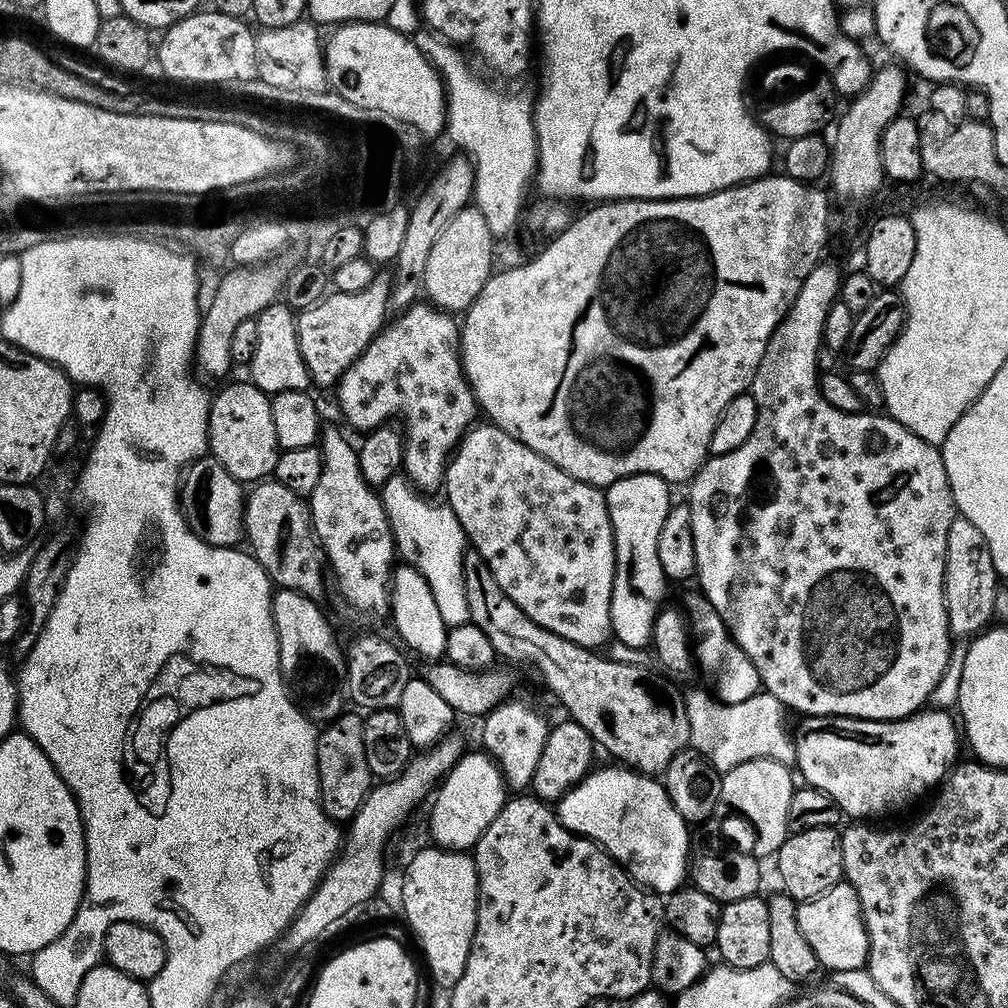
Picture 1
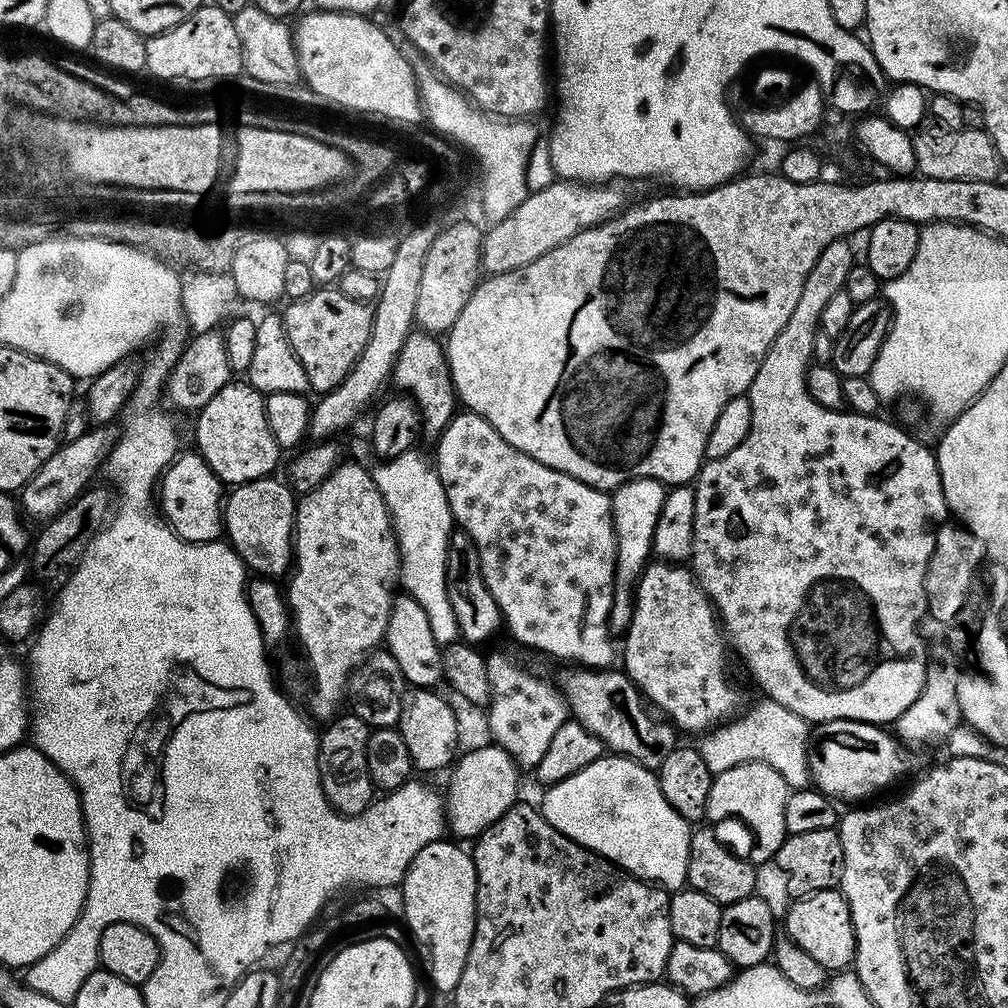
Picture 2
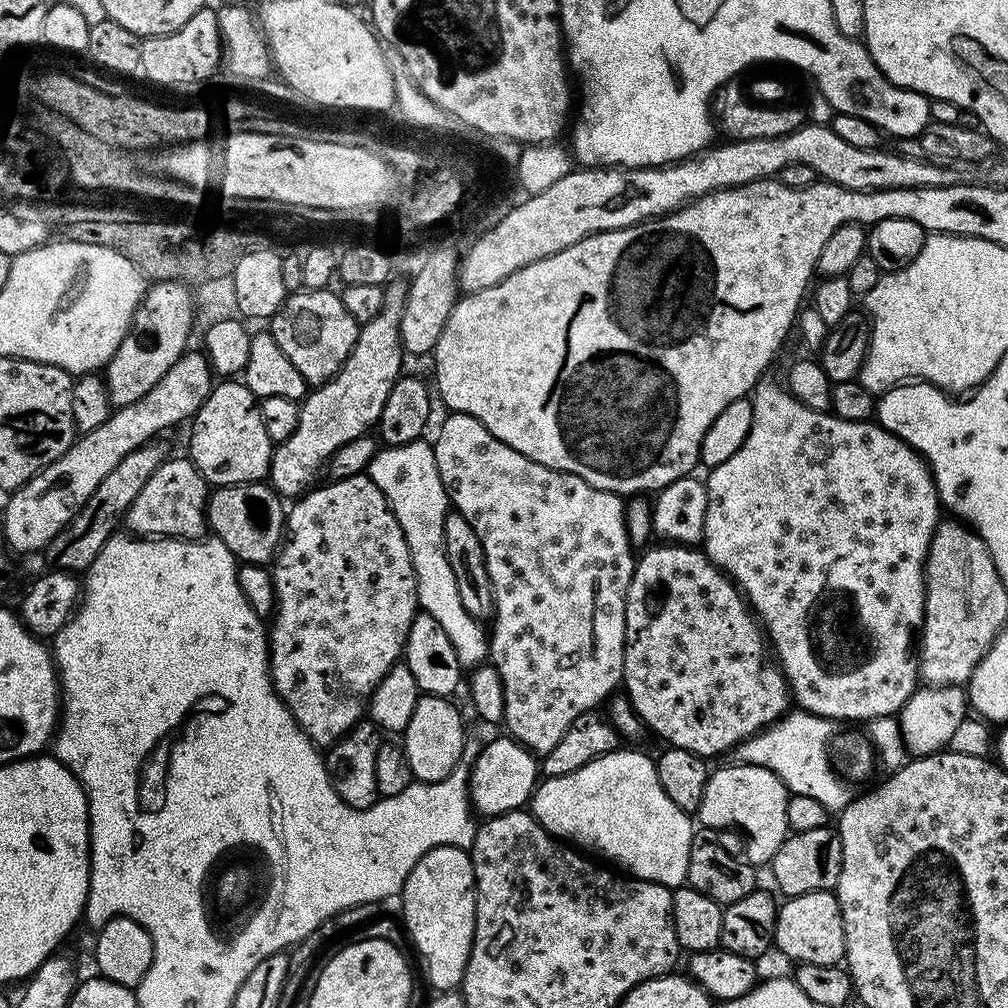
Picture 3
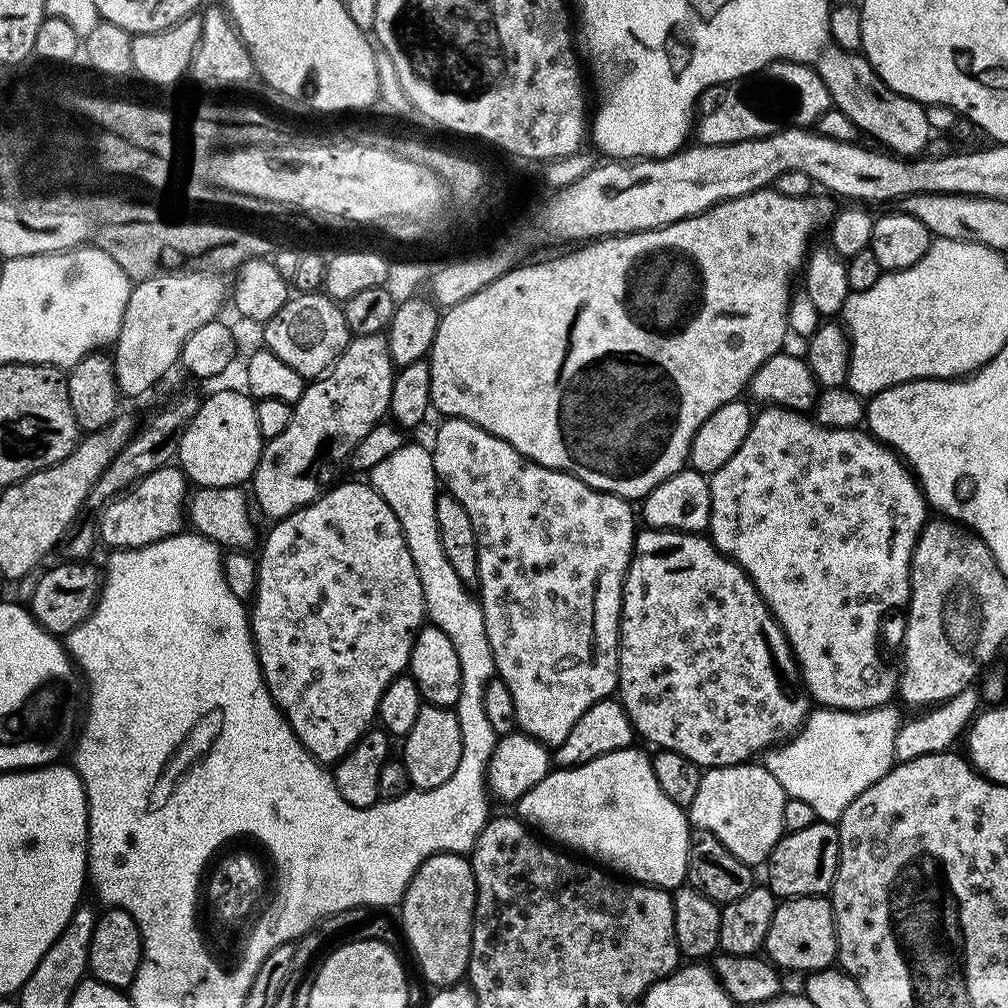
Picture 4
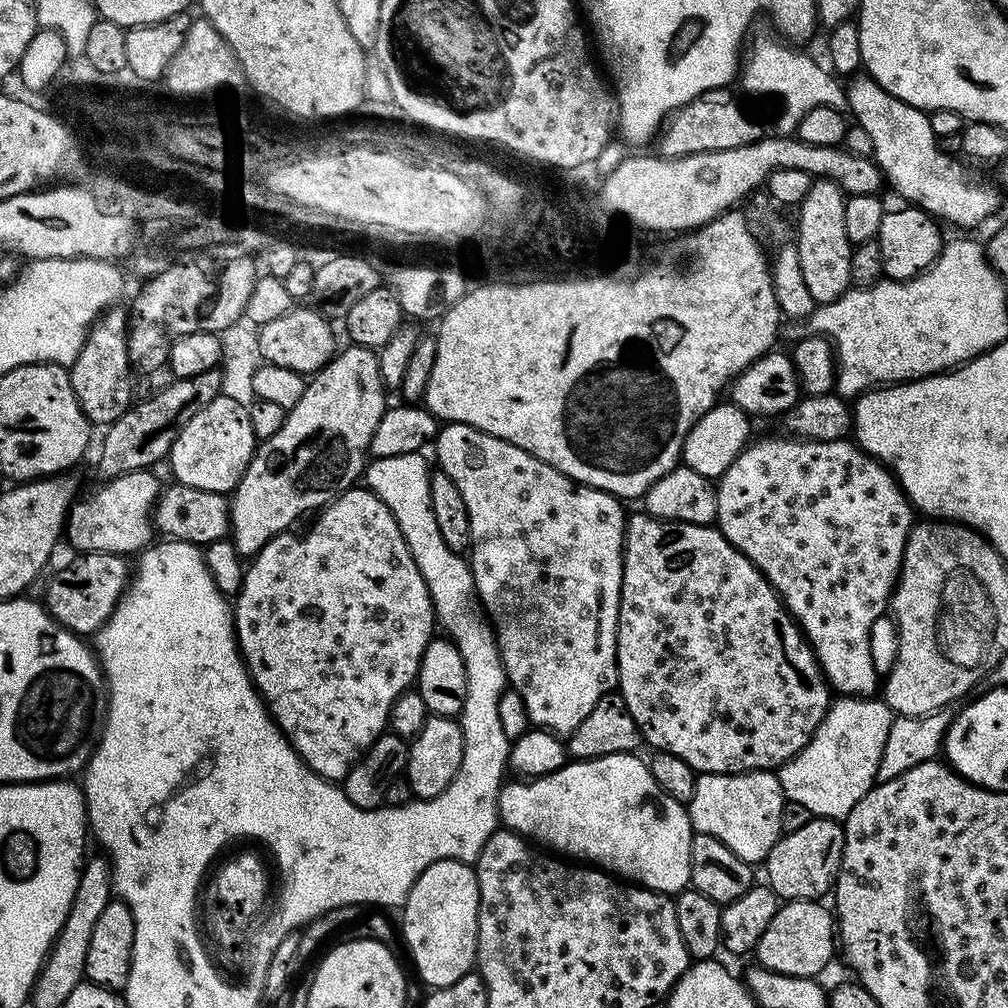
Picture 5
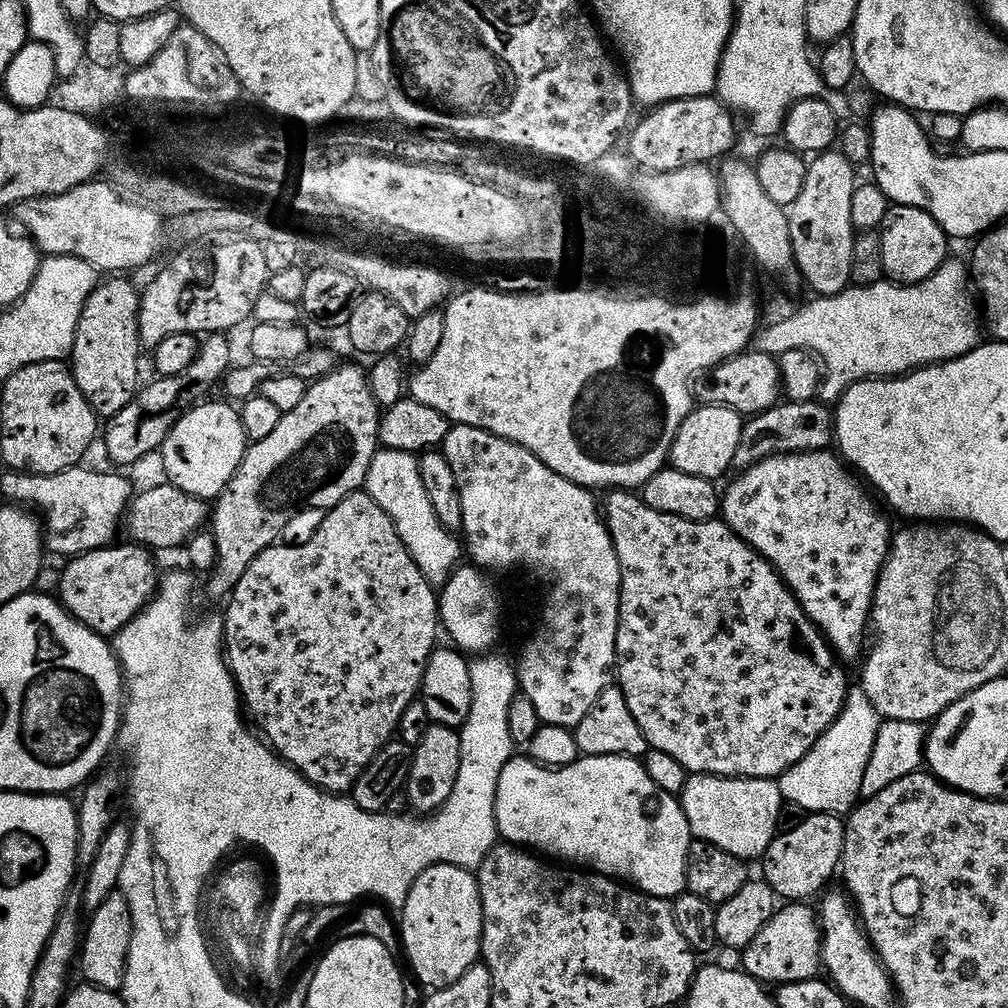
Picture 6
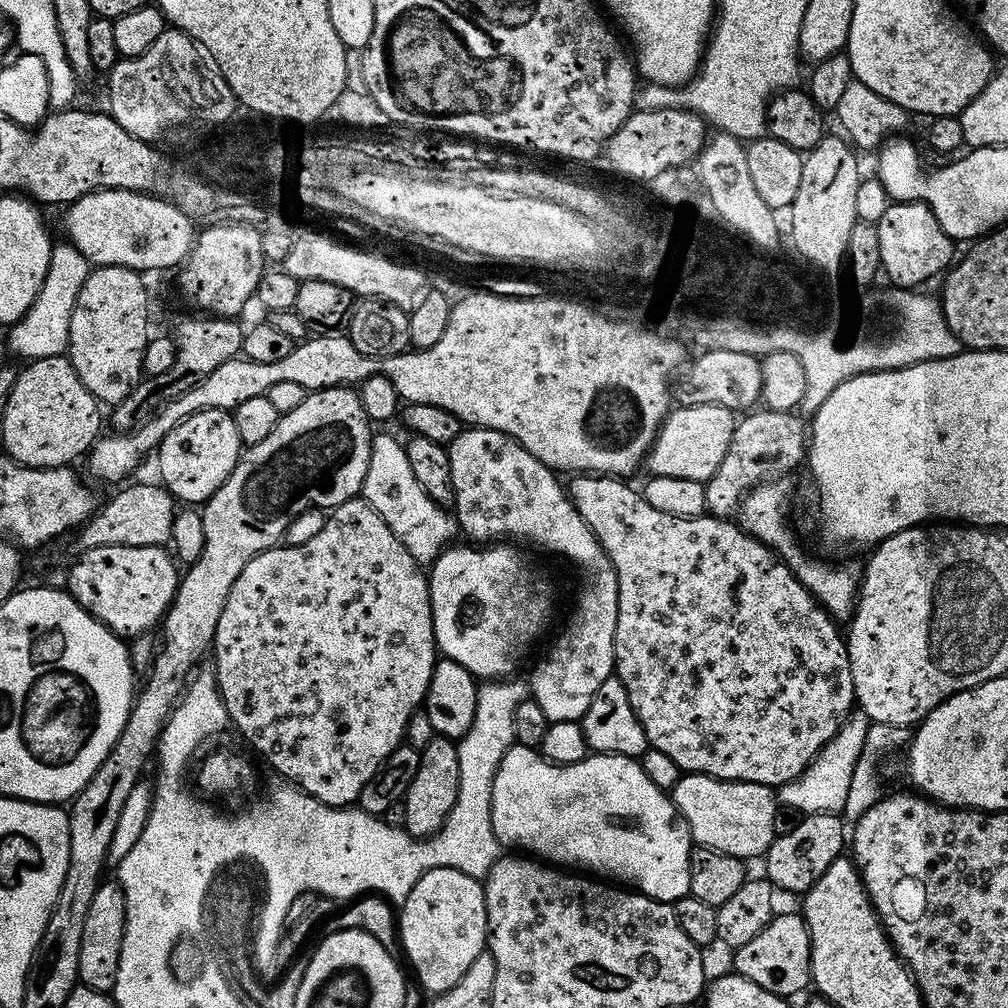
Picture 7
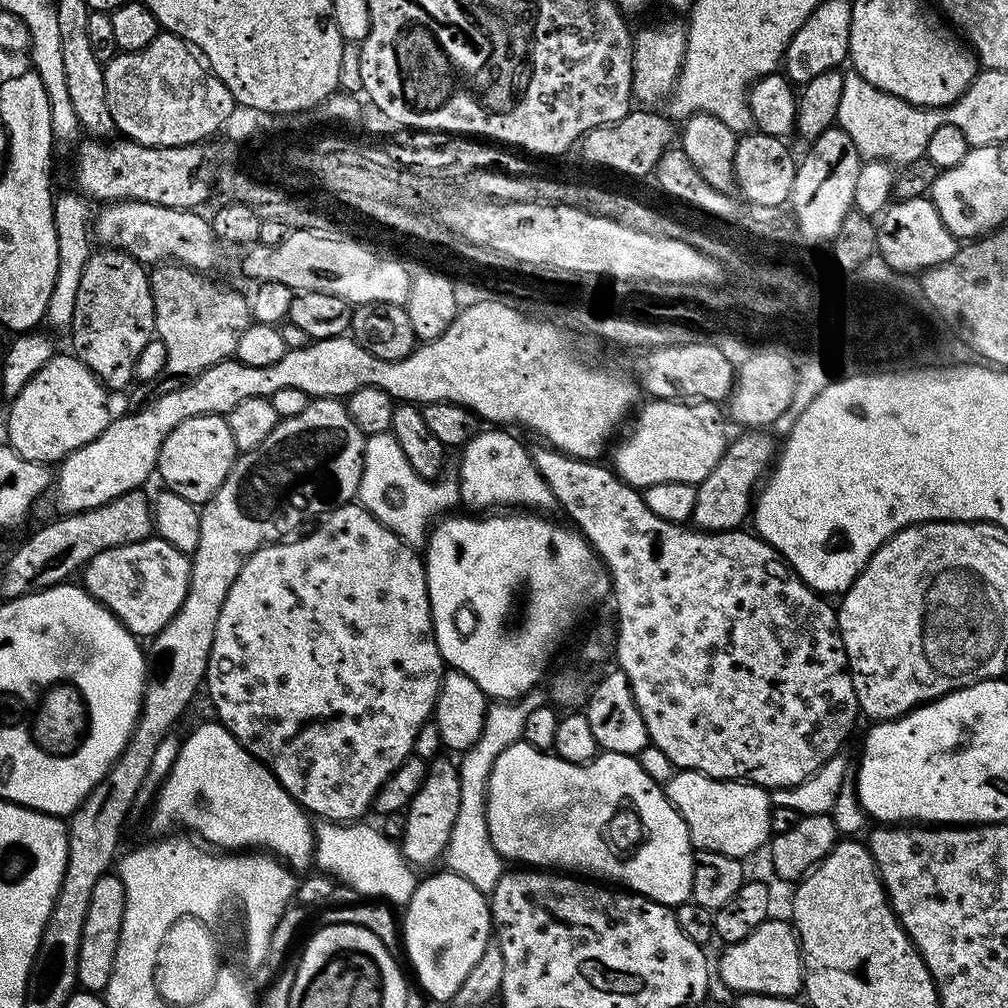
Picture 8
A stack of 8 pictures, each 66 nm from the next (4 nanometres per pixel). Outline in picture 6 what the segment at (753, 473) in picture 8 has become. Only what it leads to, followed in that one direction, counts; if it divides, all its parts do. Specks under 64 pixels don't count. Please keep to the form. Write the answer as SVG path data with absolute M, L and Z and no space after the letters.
M790 400L776 404L770 410L745 419L738 450L734 450L733 465L737 469L749 468L767 456L779 452L818 452L827 449L834 440L834 412L827 403L815 400Z

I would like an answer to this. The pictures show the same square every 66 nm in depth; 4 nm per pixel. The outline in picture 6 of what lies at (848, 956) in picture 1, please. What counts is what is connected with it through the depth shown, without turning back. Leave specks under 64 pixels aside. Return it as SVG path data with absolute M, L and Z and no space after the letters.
M788 902L777 907L770 922L742 949L743 971L768 986L813 979L822 968L820 922L817 909L808 907L812 906L804 902Z

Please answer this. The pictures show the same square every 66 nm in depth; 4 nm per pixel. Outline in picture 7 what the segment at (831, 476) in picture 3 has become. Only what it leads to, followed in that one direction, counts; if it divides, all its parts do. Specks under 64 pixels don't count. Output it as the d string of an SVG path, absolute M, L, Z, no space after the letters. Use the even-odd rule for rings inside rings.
M772 478L763 484L757 484L744 493L738 509L738 523L745 532L760 540L767 548L772 549L788 568L802 582L802 586L816 599L816 603L837 621L844 622L851 617L856 606L856 593L862 579L848 562L829 562L827 559L815 560L804 553L802 545L792 533L792 524L788 521L788 511L792 508L792 488L784 478ZM828 563L828 564L827 564Z

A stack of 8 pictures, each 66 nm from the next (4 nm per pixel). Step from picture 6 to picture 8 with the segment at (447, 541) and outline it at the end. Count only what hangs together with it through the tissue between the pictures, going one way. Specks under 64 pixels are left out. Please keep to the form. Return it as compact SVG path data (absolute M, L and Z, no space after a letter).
M391 431L374 434L365 439L359 503L363 504L366 510L370 510L370 514L374 514L378 522L385 524L394 534L398 534L398 538L402 538L417 550L425 547L428 534L437 521L452 510L447 508L460 504L459 479L444 479L427 480L414 474L414 466L406 462L406 454L402 454L402 446L398 446Z

